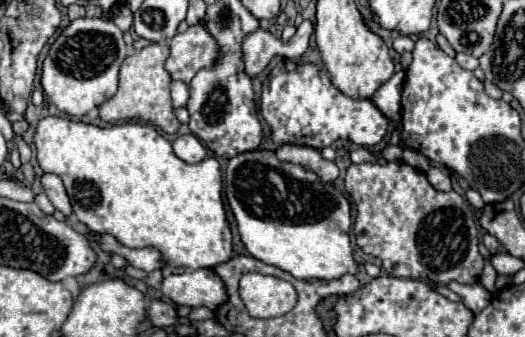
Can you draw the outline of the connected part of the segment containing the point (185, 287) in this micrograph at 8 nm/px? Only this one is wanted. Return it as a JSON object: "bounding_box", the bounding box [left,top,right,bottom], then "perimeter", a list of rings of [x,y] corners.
{"bounding_box":[161,269,227,311],"perimeter":[[[215,269],[185,271],[181,275],[165,275],[161,291],[177,305],[207,307],[215,311],[227,301],[227,289]]]}

